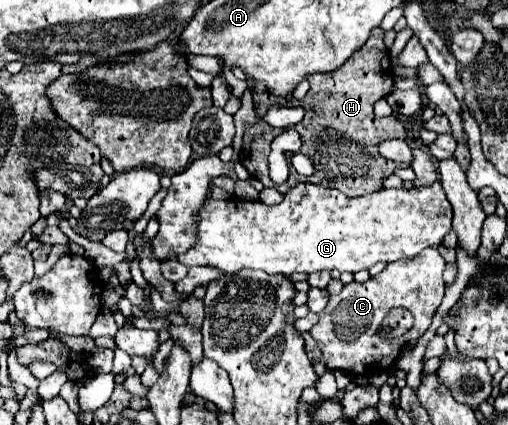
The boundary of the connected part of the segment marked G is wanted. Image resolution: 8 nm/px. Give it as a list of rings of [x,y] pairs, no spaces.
[[[440,181],[430,187],[412,189],[382,189],[362,197],[346,197],[344,193],[312,183],[300,183],[284,195],[280,205],[268,207],[262,201],[246,199],[206,199],[204,207],[198,211],[198,231],[196,243],[184,255],[176,259],[186,267],[206,265],[222,271],[222,275],[240,273],[242,269],[260,269],[268,275],[292,275],[296,271],[348,271],[356,273],[370,269],[374,263],[392,263],[400,259],[416,257],[420,251],[432,245],[440,245],[442,237],[452,229],[452,207],[444,195]]]

